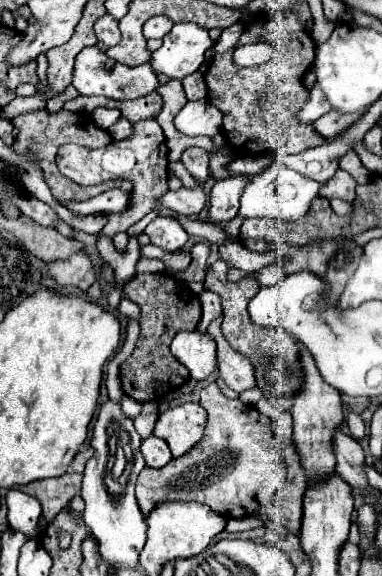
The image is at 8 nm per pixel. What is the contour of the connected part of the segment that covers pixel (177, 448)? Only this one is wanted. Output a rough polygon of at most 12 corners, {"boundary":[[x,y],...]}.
{"boundary":[[182,403],[160,413],[154,435],[180,457],[202,439],[206,411]]}

